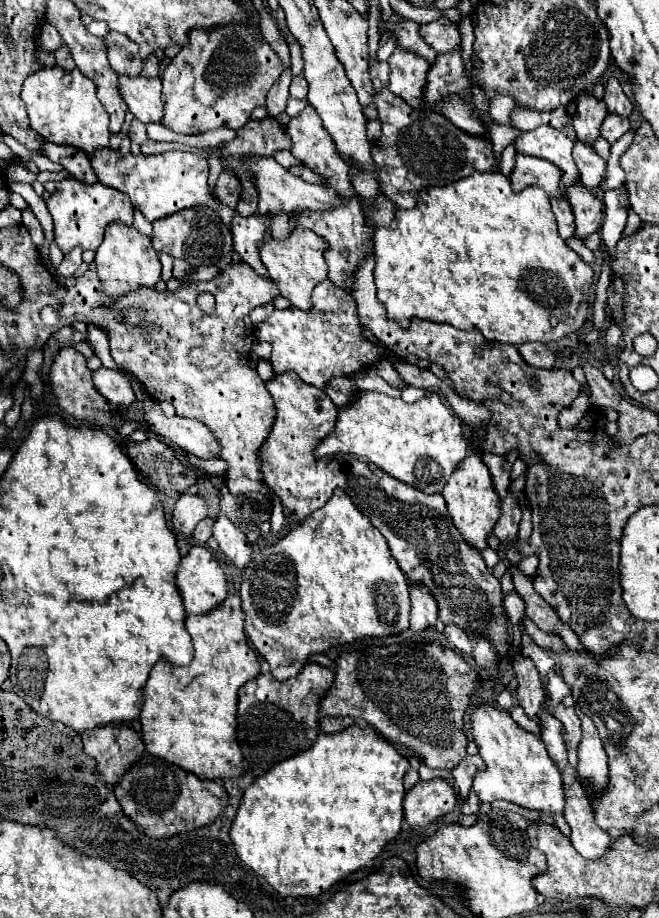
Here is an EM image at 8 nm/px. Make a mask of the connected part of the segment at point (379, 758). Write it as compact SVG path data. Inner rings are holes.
M350 726L338 734L320 734L318 740L314 742L314 746L294 758L288 758L280 764L276 764L276 768L268 770L262 778L258 778L242 796L240 800L240 808L236 814L236 820L232 822L230 828L230 836L232 836L232 844L240 856L240 860L252 868L256 874L264 876L268 884L280 894L280 896L318 896L322 892L326 892L330 886L334 886L338 880L342 880L344 876L360 870L360 868L370 868L374 858L384 850L384 846L398 836L400 826L402 826L402 818L404 818L404 808L402 808L402 800L404 800L404 774L410 770L410 762L408 758L404 758L390 742L386 742L372 726Z

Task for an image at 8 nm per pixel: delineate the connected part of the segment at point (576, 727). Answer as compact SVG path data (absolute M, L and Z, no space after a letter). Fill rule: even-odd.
M558 704L558 706L550 706L548 710L550 710L552 716L556 716L562 722L562 726L566 730L564 740L566 740L566 748L568 748L568 762L570 762L572 768L576 768L576 764L578 764L578 744L580 744L580 738L582 738L582 724L580 724L580 718L576 716L576 706L566 708L566 706Z

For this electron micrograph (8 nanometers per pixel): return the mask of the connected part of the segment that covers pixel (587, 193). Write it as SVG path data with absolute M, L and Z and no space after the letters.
M578 180L574 186L564 188L568 204L576 218L576 238L586 238L600 230L604 220L602 200Z

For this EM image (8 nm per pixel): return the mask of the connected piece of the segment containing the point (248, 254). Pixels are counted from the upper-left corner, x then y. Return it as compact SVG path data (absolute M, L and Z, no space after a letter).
M234 214L232 224L230 224L230 232L234 238L234 252L240 254L240 258L250 264L256 272L260 272L264 278L268 278L266 266L260 260L260 244L264 238L264 226L268 220L264 220L264 216L240 216Z

